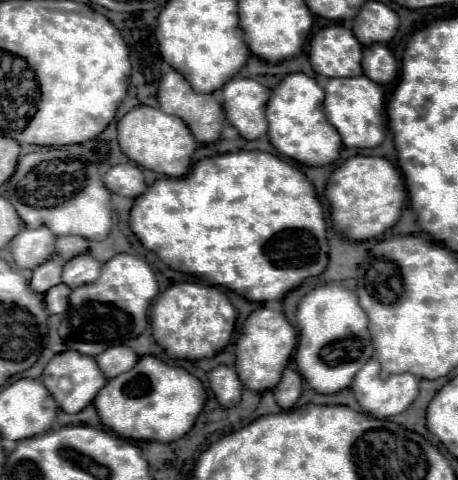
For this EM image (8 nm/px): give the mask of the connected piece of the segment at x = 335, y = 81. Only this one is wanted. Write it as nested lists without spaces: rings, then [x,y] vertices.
[[[367,76],[329,78],[325,84],[325,114],[339,130],[347,148],[373,148],[383,142],[387,122],[383,86],[371,82]]]

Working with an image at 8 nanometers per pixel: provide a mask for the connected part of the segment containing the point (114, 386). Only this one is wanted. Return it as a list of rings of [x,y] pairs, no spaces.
[[[141,356],[127,374],[107,380],[93,404],[101,422],[123,438],[175,442],[193,428],[205,400],[207,392],[197,376],[181,366],[169,366],[155,356]]]

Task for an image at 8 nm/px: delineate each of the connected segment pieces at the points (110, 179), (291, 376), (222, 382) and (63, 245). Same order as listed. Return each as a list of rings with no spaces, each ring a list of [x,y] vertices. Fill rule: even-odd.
[[[133,162],[113,166],[103,176],[103,182],[111,192],[121,194],[121,196],[129,196],[129,198],[137,198],[139,194],[143,194],[143,190],[147,190],[145,180],[143,180],[143,172]]]
[[[285,368],[279,386],[273,390],[275,402],[277,402],[283,410],[293,408],[293,404],[295,404],[297,398],[301,396],[301,386],[303,386],[301,374],[299,374],[297,370],[293,370],[293,368]]]
[[[217,366],[209,372],[209,384],[211,384],[211,390],[215,392],[215,398],[221,406],[225,408],[231,408],[235,404],[241,402],[241,382],[239,382],[239,376],[235,374],[233,368],[229,366]]]
[[[59,236],[55,248],[63,260],[71,260],[89,250],[89,240],[81,238],[81,236]]]

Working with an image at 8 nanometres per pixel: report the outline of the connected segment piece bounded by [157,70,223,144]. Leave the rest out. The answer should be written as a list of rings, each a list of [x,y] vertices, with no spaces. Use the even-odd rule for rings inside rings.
[[[171,70],[161,78],[157,100],[159,100],[159,106],[163,112],[179,116],[189,126],[189,130],[193,132],[197,142],[209,144],[209,142],[219,140],[219,132],[223,126],[223,108],[215,102],[213,94],[197,94],[195,90],[191,90],[191,84],[179,72]]]

